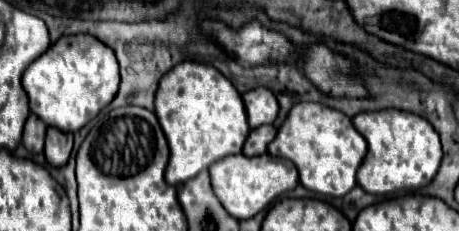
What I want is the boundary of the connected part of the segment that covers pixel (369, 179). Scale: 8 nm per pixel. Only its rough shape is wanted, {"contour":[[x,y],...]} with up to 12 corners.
{"contour":[[359,112],[367,140],[359,186],[391,194],[427,186],[441,142],[421,116]]}

